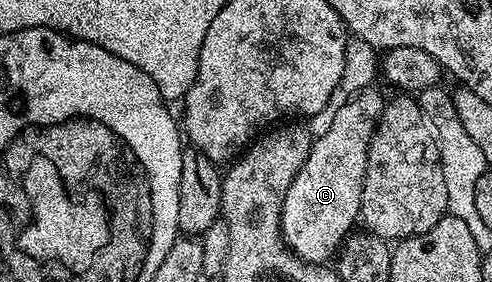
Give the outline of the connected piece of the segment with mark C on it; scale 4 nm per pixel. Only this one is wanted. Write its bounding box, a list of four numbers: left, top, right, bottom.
[283,87,385,262]

